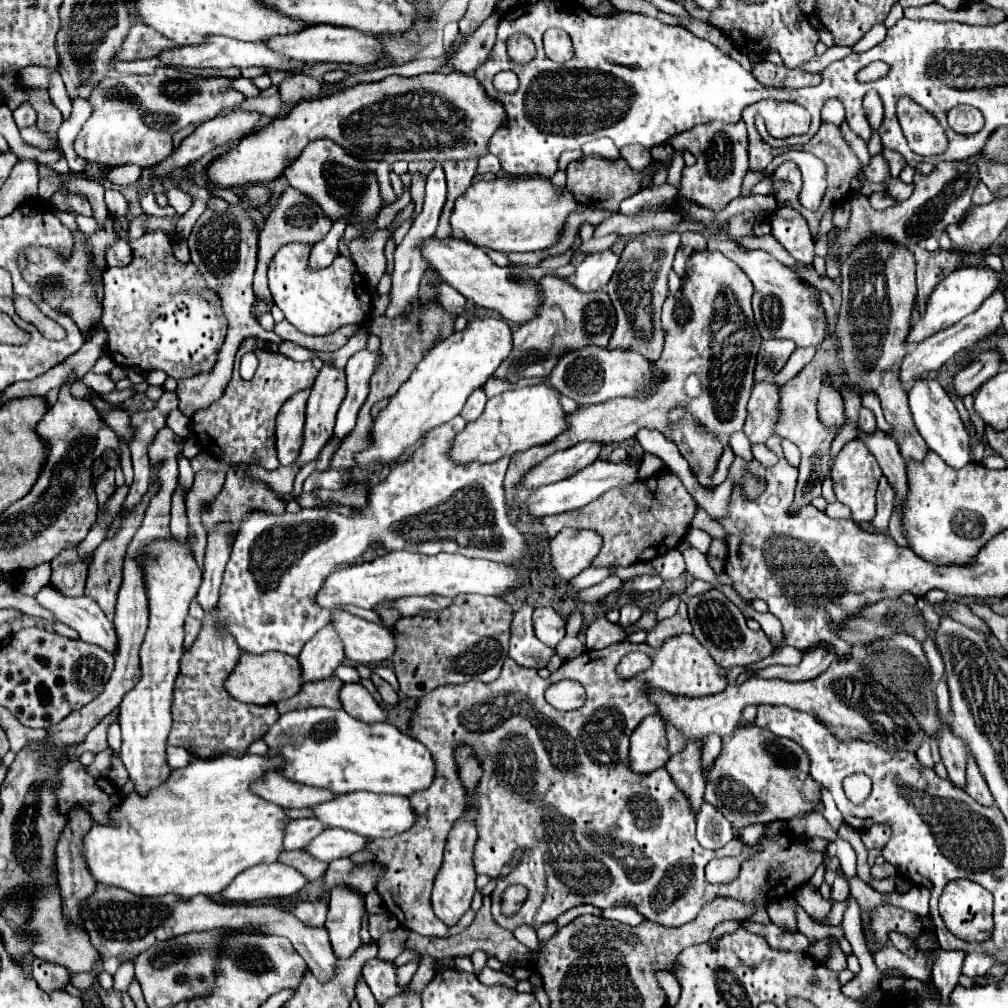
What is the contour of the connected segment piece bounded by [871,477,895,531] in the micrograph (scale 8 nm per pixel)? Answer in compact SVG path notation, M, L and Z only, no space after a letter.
M883 477L879 481L879 489L877 489L877 515L875 519L871 521L871 525L879 531L885 531L887 529L887 521L893 513L893 497L895 497L895 491L889 487L887 479Z

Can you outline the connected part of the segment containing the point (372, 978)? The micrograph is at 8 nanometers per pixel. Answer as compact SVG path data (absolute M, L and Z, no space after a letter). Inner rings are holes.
M371 959L365 965L365 969L363 969L363 979L365 979L365 983L371 989L371 993L375 995L375 999L381 1005L389 997L405 991L405 989L397 987L397 983L395 983L395 971L397 969L393 967L393 963L385 963L385 961L379 961L379 959Z

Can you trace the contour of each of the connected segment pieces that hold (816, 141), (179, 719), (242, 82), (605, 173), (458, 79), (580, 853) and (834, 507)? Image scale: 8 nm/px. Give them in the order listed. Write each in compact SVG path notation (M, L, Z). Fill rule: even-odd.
M824 121L821 123L817 135L815 135L809 143L801 145L801 149L803 149L803 151L809 151L809 153L813 153L813 155L817 155L817 157L823 159L825 165L827 165L827 183L829 183L829 187L827 187L827 193L825 193L825 199L823 199L821 209L819 209L817 213L801 211L801 215L803 215L803 217L807 219L807 223L809 223L813 241L817 241L817 239L819 239L819 221L821 221L823 213L827 211L827 207L835 207L837 203L841 203L841 201L845 201L847 197L851 197L851 179L861 171L861 161L855 157L855 153L853 153L851 147L847 145L847 141L841 137L839 125L833 125L833 123Z
M215 611L203 617L203 629L197 637L197 641L193 643L191 649L187 649L183 653L183 661L181 661L181 673L175 681L175 689L173 689L173 705L171 705L171 713L173 713L173 729L169 733L169 745L175 747L183 747L187 749L189 755L197 757L197 759L213 759L217 755L231 755L231 757L241 757L247 753L247 747L261 739L269 727L279 719L279 713L275 707L257 707L257 705L247 705L241 703L237 699L233 699L227 689L225 689L225 679L231 675L231 671L235 669L239 657L241 657L241 649L237 649L237 643L233 641L233 637L229 637L227 633L217 631L217 627L213 625L213 617Z
M231 79L231 87L239 93L243 93L245 97L259 97L259 89L251 83L251 79Z
M583 155L579 161L573 161L569 163L567 167L567 187L569 191L573 191L573 195L577 197L577 201L585 207L597 207L597 209L611 209L611 211L617 211L619 209L619 203L631 195L635 195L637 191L641 191L641 183L645 177L651 177L655 175L653 167L649 165L647 169L643 171L633 171L625 159L615 159L615 161L609 161L609 159L603 159L599 155Z
M453 71L449 75L443 73L427 73L419 77L399 77L391 75L377 83L359 83L355 87L347 87L343 91L337 91L327 97L319 97L313 101L303 101L289 113L285 119L275 119L271 125L261 129L259 133L253 133L239 143L231 145L231 149L215 159L207 167L209 181L217 187L245 187L245 185L257 185L257 183L269 183L277 179L289 161L293 157L299 157L301 149L315 139L333 139L343 149L357 157L357 159L371 159L371 161L463 161L463 159L479 159L487 153L487 143L493 137L493 133L505 125L505 109L499 101L491 99L483 85L473 77L459 71Z
M677 635L673 639L667 639L661 649L653 649L647 643L637 645L637 643L621 641L601 651L593 651L593 653L585 651L583 655L565 661L563 667L557 673L551 673L549 679L541 679L535 669L525 669L515 661L507 659L501 669L501 675L491 683L469 681L463 685L445 685L445 687L433 689L431 693L419 699L419 707L411 721L413 737L433 753L433 759L437 765L437 777L433 785L409 797L417 813L417 823L413 825L413 829L409 829L407 833L401 833L399 837L371 839L365 853L357 853L351 857L353 865L363 865L367 861L375 865L383 865L385 873L377 879L375 891L381 895L387 911L393 913L403 927L419 935L443 937L447 933L449 927L437 921L437 917L433 917L429 897L431 897L433 879L441 869L447 833L451 831L453 823L465 813L469 805L467 793L457 777L457 763L455 763L457 743L459 745L465 743L473 747L475 753L479 753L481 761L489 757L489 769L485 769L485 775L475 791L479 839L475 845L473 861L475 861L477 873L485 873L491 879L497 879L497 887L491 893L491 901L493 901L491 913L499 927L509 931L515 931L521 925L533 927L535 917L537 917L537 925L541 927L549 921L555 921L561 913L577 905L595 905L599 909L631 905L649 921L657 921L667 927L679 927L683 923L689 923L693 917L697 917L701 907L707 901L715 899L717 895L755 903L759 911L749 921L769 923L769 915L767 915L769 899L781 897L781 895L793 895L793 889L799 889L805 881L811 879L811 875L823 861L823 855L809 851L805 847L805 839L797 841L793 833L789 835L781 833L773 839L763 837L759 841L763 845L763 851L755 853L749 861L741 863L739 875L733 881L721 883L721 885L709 883L705 879L705 865L715 857L739 855L745 843L741 839L733 839L729 845L725 845L719 851L703 849L695 837L695 815L689 809L689 801L685 801L685 795L673 785L673 779L669 777L669 773L665 773L663 769L655 771L649 777L631 773L629 757L627 757L629 737L647 715L659 715L659 707L647 697L647 689L651 687L683 697L707 697L713 693L721 693L727 687L727 683L719 675L719 667L715 665L715 661L711 661L709 653L705 653L705 647L693 635ZM631 651L643 651L651 655L653 667L629 681L623 681L615 675L615 667L621 661L621 657ZM563 679L575 679L585 687L587 701L581 709L557 711L545 701L545 695L543 695L545 689ZM603 841L613 843L613 849L603 851L601 849ZM515 849L523 849L525 853L523 861L509 875L502 876L501 869L505 865L505 859L511 859L511 851ZM587 853L593 853L593 857L597 859L593 859ZM779 883L787 885L787 889L781 891ZM511 884L525 885L528 896L519 913L515 913L513 917L505 917L501 915L499 903L501 903L503 891Z
M831 503L831 505L827 505L827 515L833 519L849 519L851 511L843 503Z

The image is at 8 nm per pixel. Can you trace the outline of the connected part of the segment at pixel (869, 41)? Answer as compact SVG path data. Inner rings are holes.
M875 25L869 33L865 33L865 37L855 45L855 53L861 53L861 51L869 51L871 47L879 45L883 39L885 39L885 25Z

